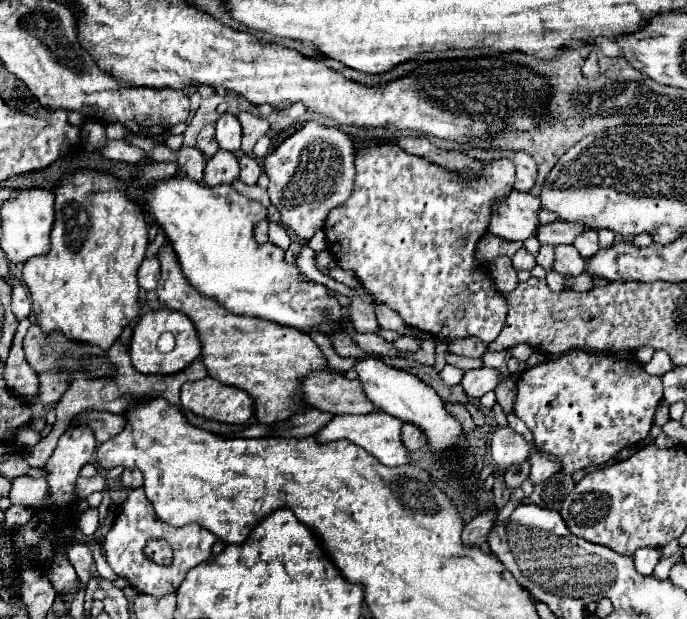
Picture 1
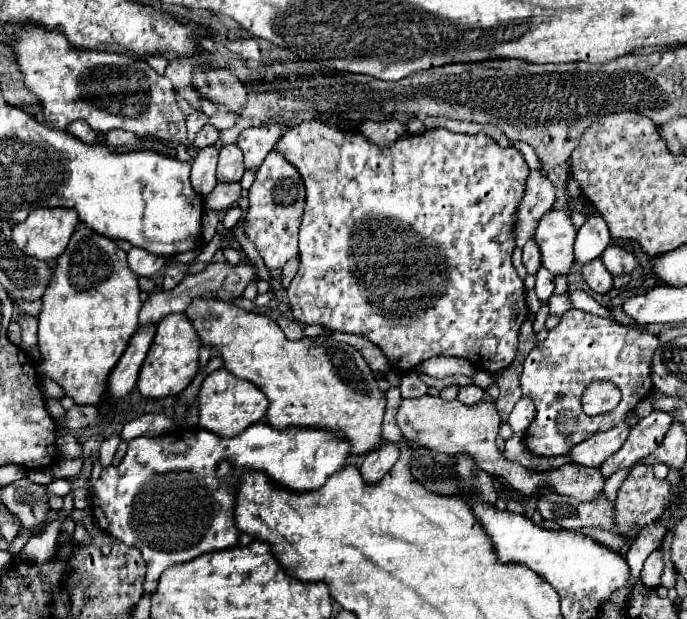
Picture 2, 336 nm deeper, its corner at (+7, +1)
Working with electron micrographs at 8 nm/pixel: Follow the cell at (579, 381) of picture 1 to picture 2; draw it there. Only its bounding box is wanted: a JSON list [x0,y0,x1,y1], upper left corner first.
[521,310,659,456]

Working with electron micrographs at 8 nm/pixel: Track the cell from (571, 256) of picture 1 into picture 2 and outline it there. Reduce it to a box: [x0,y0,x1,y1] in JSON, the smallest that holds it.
[583,258,613,294]

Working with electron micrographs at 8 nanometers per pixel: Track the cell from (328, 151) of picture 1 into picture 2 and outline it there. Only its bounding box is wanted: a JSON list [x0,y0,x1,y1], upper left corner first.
[245,152,305,270]

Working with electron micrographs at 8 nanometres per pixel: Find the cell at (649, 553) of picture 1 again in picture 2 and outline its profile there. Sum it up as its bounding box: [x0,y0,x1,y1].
[641,550,665,588]

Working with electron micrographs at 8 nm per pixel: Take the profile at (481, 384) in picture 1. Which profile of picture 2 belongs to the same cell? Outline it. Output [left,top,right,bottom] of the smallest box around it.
[457,386,483,406]

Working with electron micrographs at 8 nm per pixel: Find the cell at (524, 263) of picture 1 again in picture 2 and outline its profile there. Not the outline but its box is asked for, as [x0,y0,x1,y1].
[523,240,541,274]

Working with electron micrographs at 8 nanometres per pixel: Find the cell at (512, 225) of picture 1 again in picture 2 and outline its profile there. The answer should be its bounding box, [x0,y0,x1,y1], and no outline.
[535,210,577,276]

